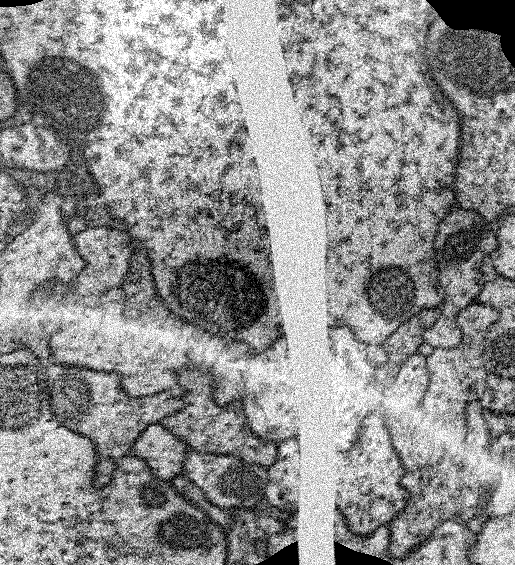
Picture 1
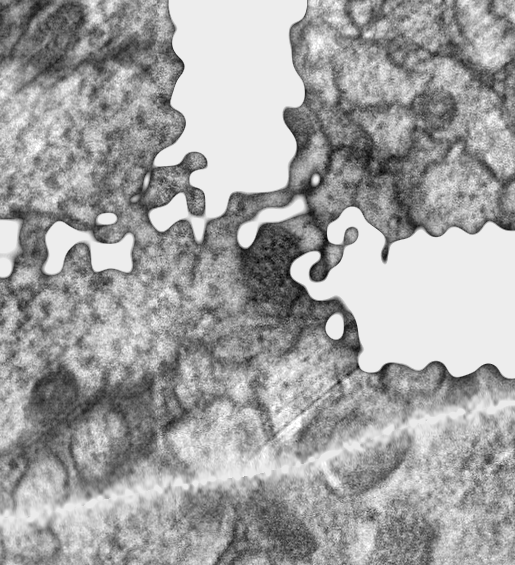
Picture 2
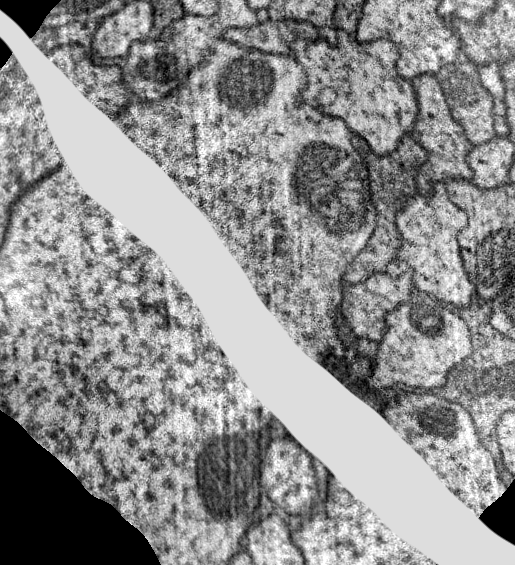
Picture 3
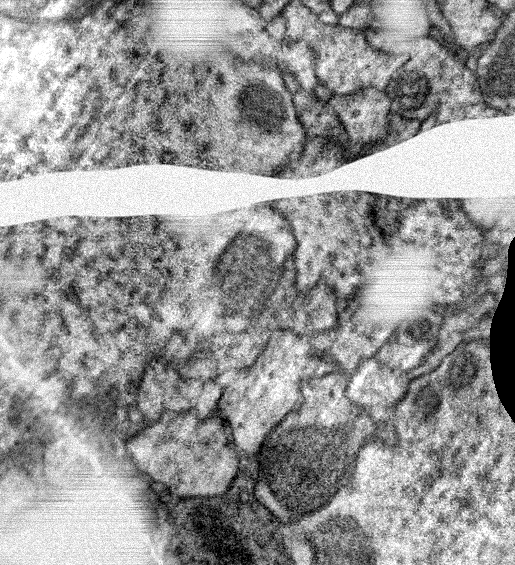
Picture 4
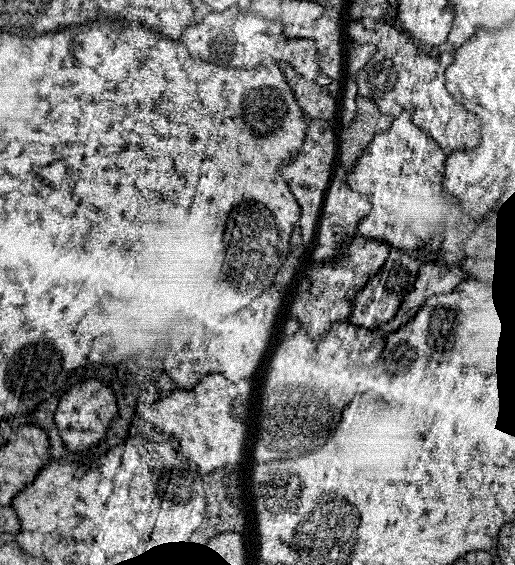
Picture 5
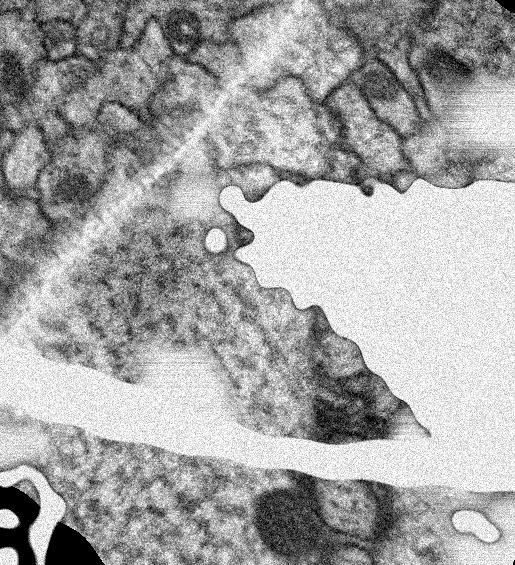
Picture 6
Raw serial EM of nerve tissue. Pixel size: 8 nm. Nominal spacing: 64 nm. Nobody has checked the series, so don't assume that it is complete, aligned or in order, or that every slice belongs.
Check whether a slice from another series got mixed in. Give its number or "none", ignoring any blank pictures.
none

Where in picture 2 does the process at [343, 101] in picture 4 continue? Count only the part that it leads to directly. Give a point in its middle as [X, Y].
[391, 128]

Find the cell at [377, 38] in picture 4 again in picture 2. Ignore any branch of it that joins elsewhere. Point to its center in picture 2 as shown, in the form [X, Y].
[454, 107]

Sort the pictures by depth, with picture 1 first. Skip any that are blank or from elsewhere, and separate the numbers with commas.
1, 3, 6, 5, 2, 4

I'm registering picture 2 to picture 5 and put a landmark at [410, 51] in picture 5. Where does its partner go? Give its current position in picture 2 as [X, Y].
[467, 82]

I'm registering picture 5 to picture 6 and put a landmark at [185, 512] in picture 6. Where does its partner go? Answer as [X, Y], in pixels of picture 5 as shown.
[3, 278]

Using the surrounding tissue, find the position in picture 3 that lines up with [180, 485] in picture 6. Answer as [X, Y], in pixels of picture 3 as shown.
[146, 387]

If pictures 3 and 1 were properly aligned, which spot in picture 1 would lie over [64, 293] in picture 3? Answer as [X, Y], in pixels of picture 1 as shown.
[360, 70]

